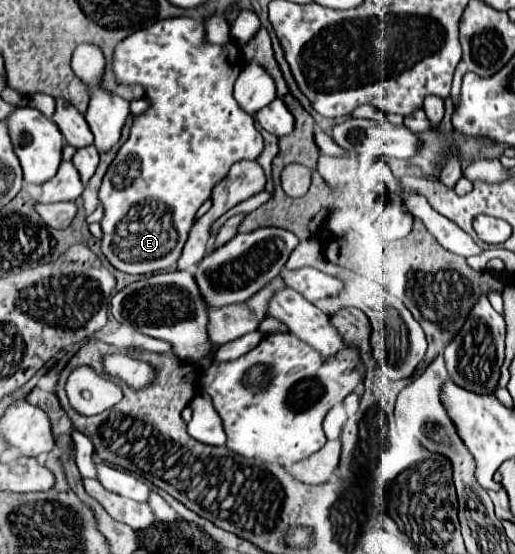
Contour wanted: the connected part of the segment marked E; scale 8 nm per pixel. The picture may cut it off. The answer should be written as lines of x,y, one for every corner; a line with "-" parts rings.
168,17
132,33
114,49
114,71
119,83
140,83
146,89
148,111
134,117
128,141
110,163
98,199
104,207
102,253
124,273
150,275
174,265
188,239
198,207
210,199
212,187
222,181
228,169
242,159
258,159
264,139
254,127
254,117
232,97
234,81
244,67
244,55
236,41
206,45
204,27
192,17

